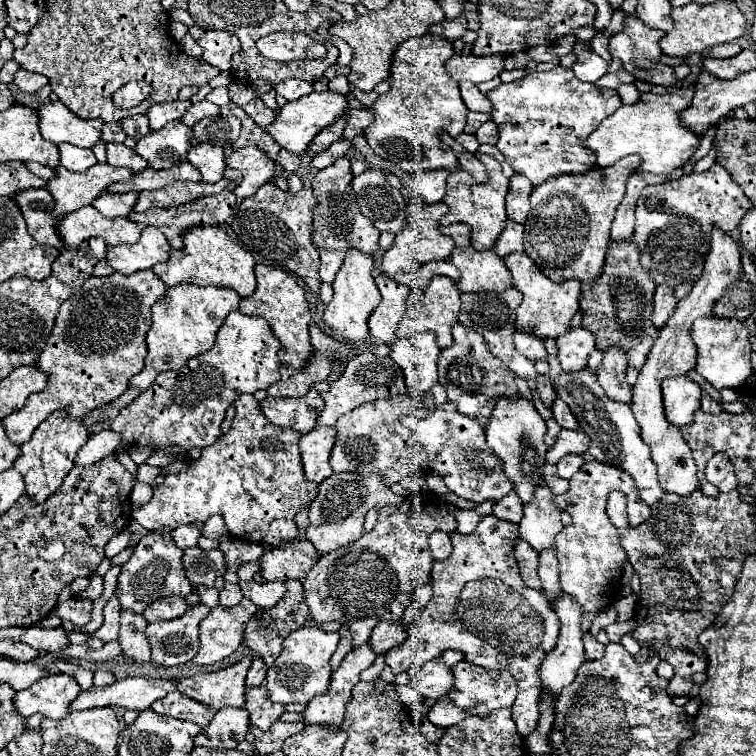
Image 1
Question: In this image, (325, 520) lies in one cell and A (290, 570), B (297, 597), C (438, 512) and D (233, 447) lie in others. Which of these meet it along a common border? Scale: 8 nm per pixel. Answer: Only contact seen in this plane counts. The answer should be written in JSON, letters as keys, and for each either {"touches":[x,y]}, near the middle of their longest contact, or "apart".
{"A":{"touches":[313,545]},"B":"apart","C":{"touches":[343,545]},"D":{"touches":[314,497]}}

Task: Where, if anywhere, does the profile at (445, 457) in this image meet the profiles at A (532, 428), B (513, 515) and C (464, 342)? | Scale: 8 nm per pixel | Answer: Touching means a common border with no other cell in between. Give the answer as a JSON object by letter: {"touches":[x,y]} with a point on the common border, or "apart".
{"A":{"touches":[498,458]},"B":{"touches":[504,496]},"C":{"touches":[466,414]}}

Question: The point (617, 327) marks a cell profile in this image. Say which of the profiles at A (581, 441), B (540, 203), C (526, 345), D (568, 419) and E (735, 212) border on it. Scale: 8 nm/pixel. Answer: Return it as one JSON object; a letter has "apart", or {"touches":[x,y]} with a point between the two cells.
{"A":"apart","B":{"touches":[603,265]},"C":"apart","D":"apart","E":{"touches":[640,262]}}

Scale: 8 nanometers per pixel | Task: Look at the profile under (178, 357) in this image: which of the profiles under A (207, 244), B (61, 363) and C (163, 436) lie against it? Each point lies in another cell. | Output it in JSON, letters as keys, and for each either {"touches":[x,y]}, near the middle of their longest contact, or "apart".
{"A":{"touches":[207,285]},"B":{"touches":[146,336]},"C":{"touches":[192,356]}}

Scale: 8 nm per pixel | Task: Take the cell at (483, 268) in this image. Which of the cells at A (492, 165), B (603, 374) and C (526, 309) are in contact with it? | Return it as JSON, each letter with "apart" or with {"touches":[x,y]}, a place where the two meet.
{"A":{"touches":[469,235]},"B":"apart","C":{"touches":[509,270]}}

